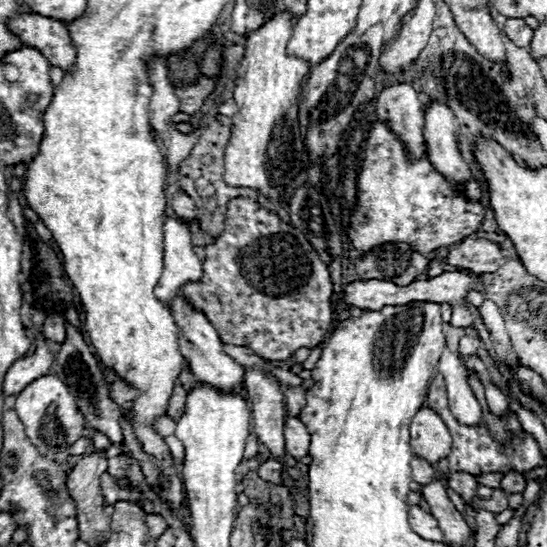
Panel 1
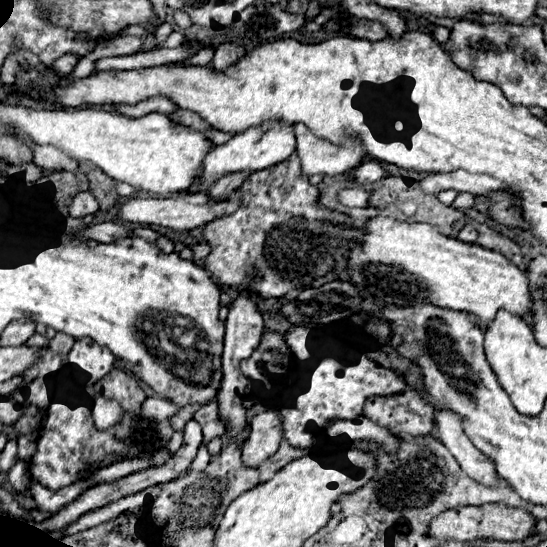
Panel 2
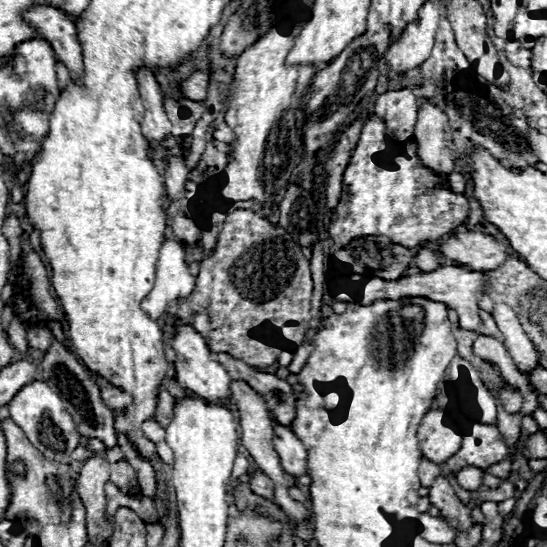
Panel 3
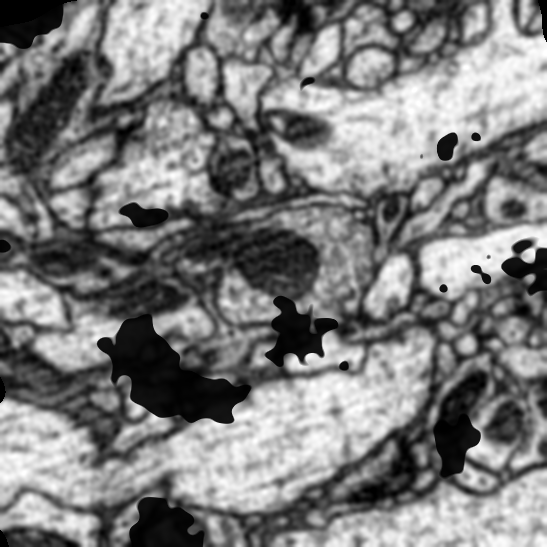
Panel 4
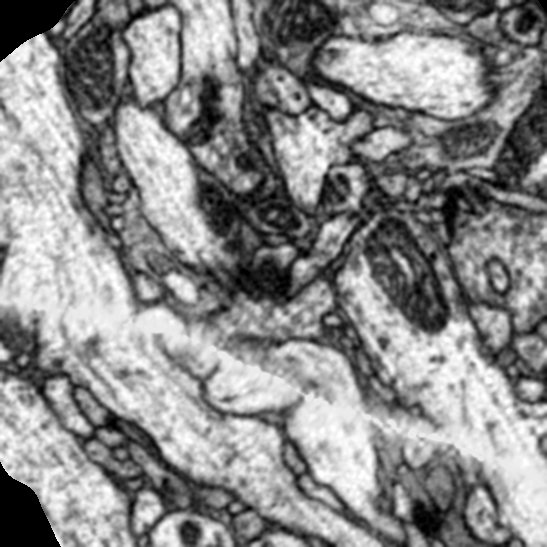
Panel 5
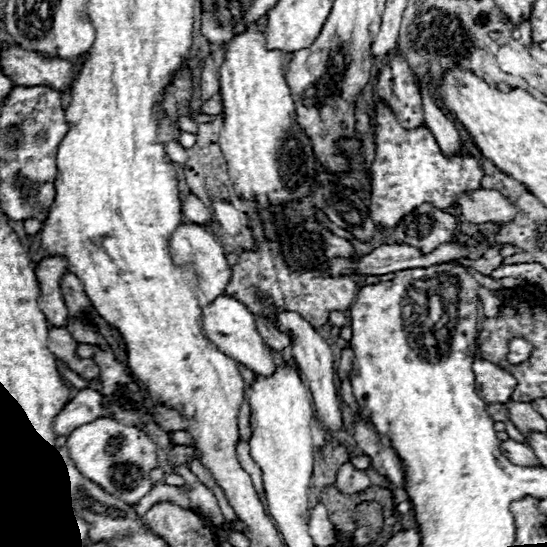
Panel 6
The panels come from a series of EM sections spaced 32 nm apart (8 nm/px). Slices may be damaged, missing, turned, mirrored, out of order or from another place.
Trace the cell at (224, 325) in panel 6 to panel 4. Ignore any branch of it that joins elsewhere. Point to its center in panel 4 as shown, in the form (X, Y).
(392, 290)

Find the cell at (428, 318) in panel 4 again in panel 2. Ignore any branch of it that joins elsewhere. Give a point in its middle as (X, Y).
(193, 122)

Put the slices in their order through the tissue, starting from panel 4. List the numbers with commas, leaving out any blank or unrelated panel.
4, 3, 1, 2, 6, 5

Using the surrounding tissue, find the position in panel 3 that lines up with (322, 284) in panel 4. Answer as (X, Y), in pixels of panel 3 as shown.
(233, 300)

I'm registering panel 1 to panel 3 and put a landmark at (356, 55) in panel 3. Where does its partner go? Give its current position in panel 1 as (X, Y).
(349, 53)

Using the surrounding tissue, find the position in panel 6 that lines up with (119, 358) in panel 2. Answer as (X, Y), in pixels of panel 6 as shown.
(473, 354)

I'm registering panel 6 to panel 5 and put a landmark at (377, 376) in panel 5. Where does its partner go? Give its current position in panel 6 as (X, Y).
(352, 388)

